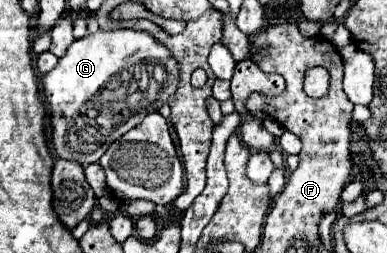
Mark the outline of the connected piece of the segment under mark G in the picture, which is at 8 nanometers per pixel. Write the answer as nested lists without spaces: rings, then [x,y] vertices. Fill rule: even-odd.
[[[117,29],[117,31],[97,31],[95,35],[87,35],[83,39],[77,39],[69,45],[67,53],[59,59],[53,71],[49,71],[41,85],[43,93],[47,97],[49,115],[51,115],[51,147],[57,159],[75,161],[83,167],[97,163],[103,155],[103,151],[117,141],[121,135],[125,135],[129,129],[133,129],[141,119],[147,115],[147,111],[157,111],[161,103],[167,101],[169,95],[177,89],[177,77],[179,69],[175,59],[171,59],[169,51],[161,47],[149,33],[133,31],[133,29]],[[139,63],[153,63],[161,65],[167,71],[167,81],[157,93],[157,99],[145,99],[145,103],[117,103],[117,93],[109,91],[109,77],[121,75],[121,71],[129,71],[133,65]],[[115,101],[115,105],[121,105],[119,111],[127,111],[125,115],[119,113],[119,117],[113,117],[113,127],[101,127],[97,125],[95,117],[99,117],[99,109],[103,103]]]

